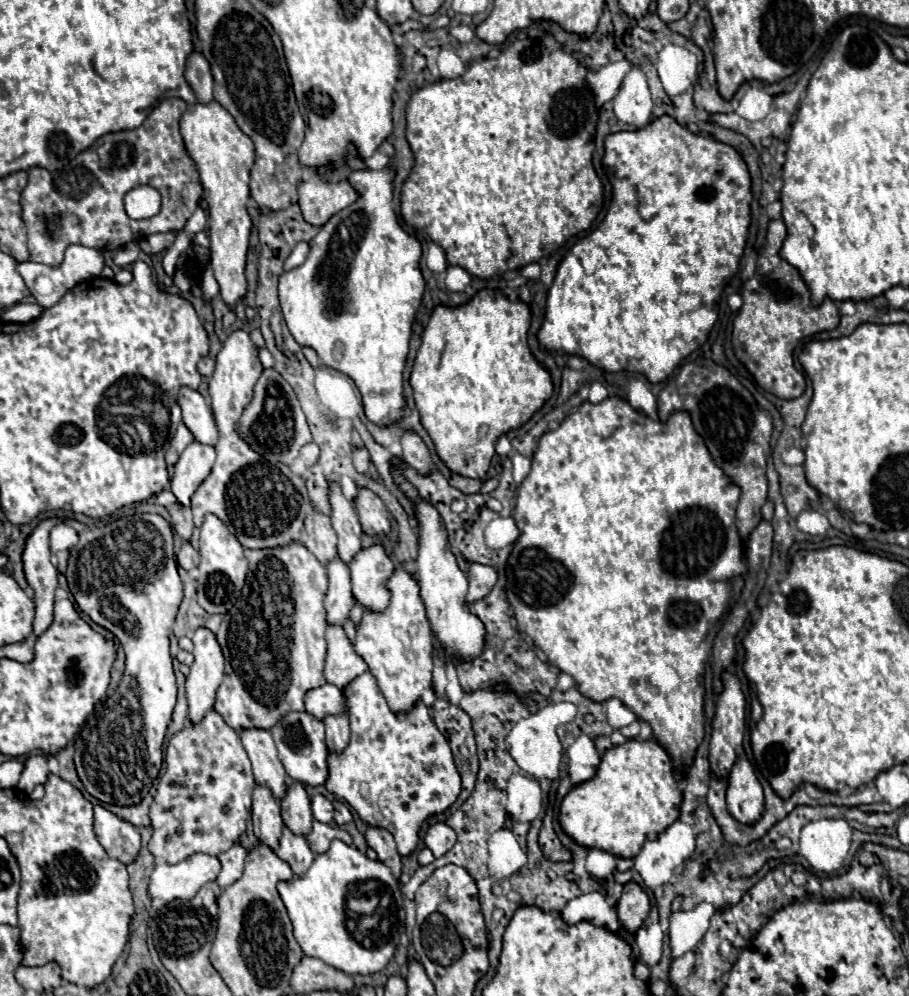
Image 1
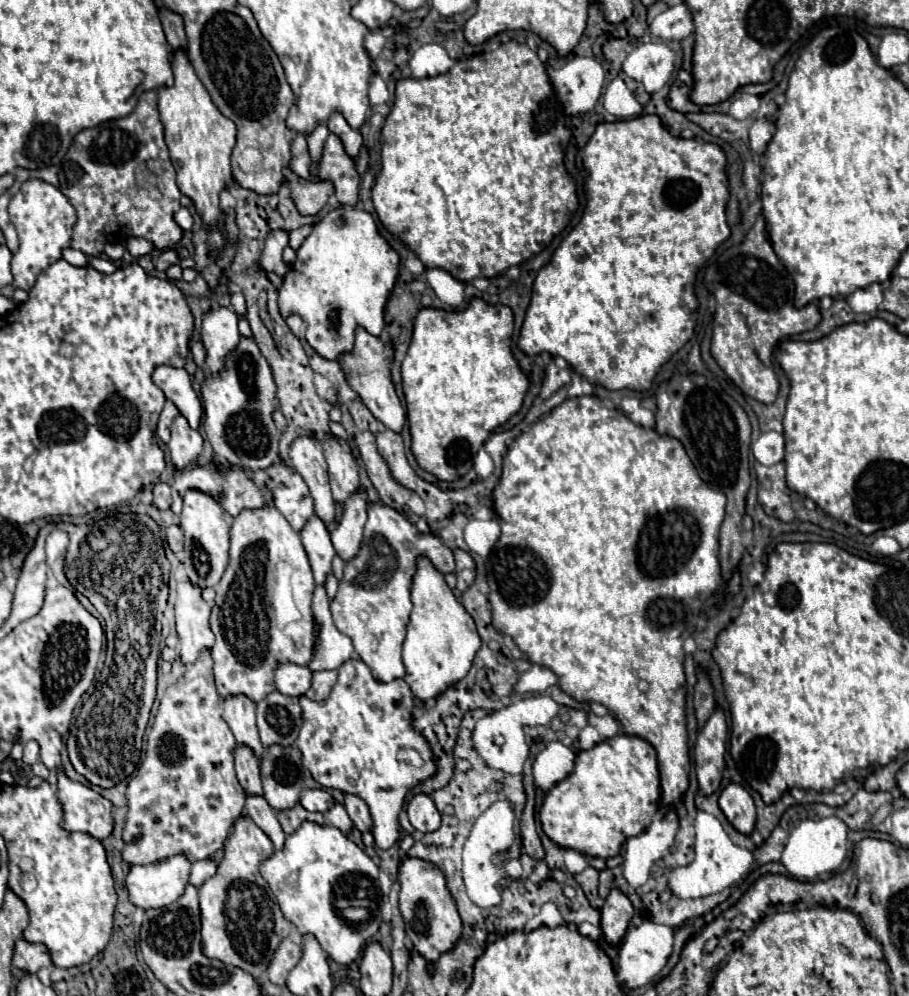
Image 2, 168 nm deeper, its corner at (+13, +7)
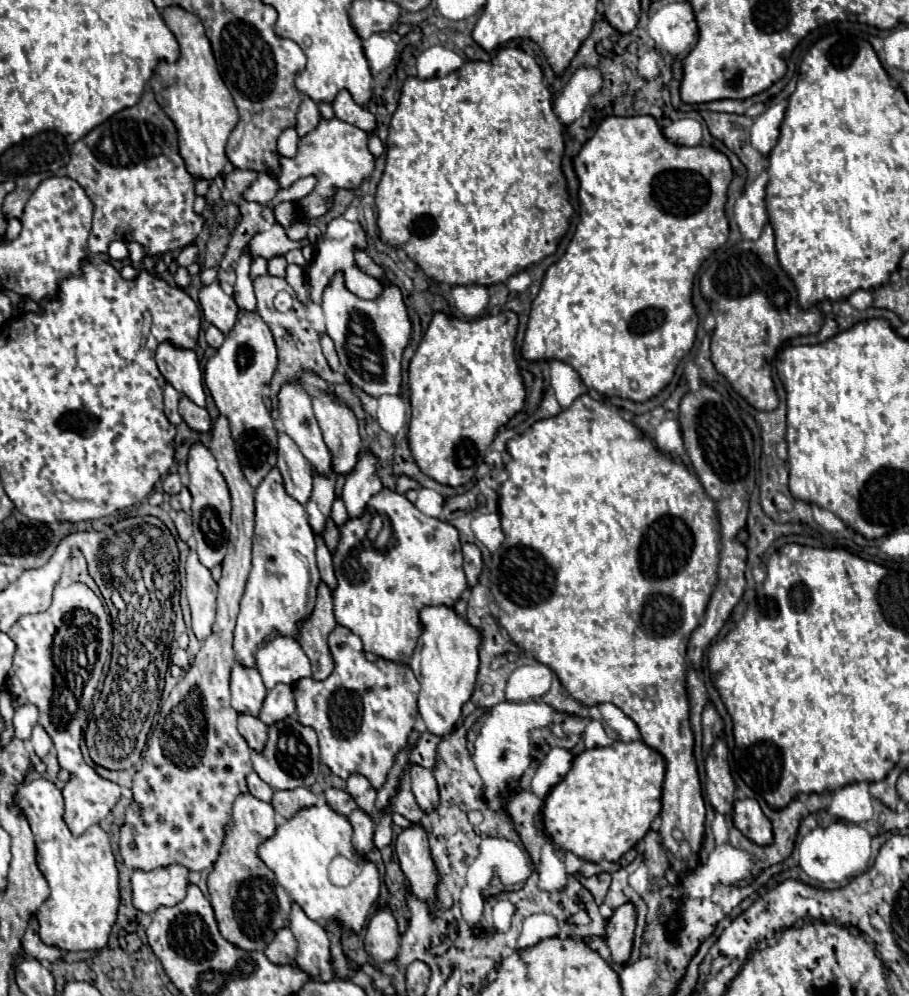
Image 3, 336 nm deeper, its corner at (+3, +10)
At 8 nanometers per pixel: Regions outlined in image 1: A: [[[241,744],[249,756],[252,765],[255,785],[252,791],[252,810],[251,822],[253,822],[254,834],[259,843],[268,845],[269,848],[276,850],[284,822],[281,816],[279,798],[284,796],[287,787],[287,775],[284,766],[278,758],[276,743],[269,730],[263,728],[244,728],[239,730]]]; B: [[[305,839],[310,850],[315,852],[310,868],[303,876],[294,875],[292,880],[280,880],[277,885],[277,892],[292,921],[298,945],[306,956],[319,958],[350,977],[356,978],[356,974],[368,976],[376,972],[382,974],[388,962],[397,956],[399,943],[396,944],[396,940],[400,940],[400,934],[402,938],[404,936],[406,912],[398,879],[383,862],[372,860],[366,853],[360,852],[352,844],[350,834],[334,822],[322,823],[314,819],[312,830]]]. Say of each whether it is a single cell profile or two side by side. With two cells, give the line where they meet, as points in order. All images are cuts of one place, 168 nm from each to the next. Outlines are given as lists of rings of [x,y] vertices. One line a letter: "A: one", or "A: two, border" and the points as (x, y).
A: two, border (255, 783), (264, 783), (278, 799)
B: two, border (352, 845), (342, 839), (335, 838), (324, 851), (315, 854)

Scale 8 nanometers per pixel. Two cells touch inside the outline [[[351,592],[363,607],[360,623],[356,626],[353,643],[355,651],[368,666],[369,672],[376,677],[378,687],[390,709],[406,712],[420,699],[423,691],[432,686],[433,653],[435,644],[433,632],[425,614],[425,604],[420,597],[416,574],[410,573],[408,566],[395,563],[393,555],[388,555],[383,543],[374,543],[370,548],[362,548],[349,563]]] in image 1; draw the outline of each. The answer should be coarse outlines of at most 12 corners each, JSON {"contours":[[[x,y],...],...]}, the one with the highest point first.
{"contours":[[[383,543],[349,563],[351,592],[361,607],[389,604],[385,581],[395,566]],[[416,574],[363,608],[353,646],[390,709],[432,686],[433,632]]]}

